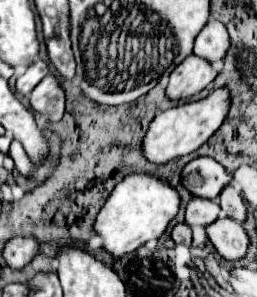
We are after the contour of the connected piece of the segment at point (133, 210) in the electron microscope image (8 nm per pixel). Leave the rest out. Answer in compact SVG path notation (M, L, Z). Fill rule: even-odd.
M144 173L128 175L114 187L104 207L98 211L94 231L102 237L102 249L114 259L122 259L134 253L146 241L158 239L166 231L166 225L172 221L172 217L178 213L178 205L178 193L164 181Z

